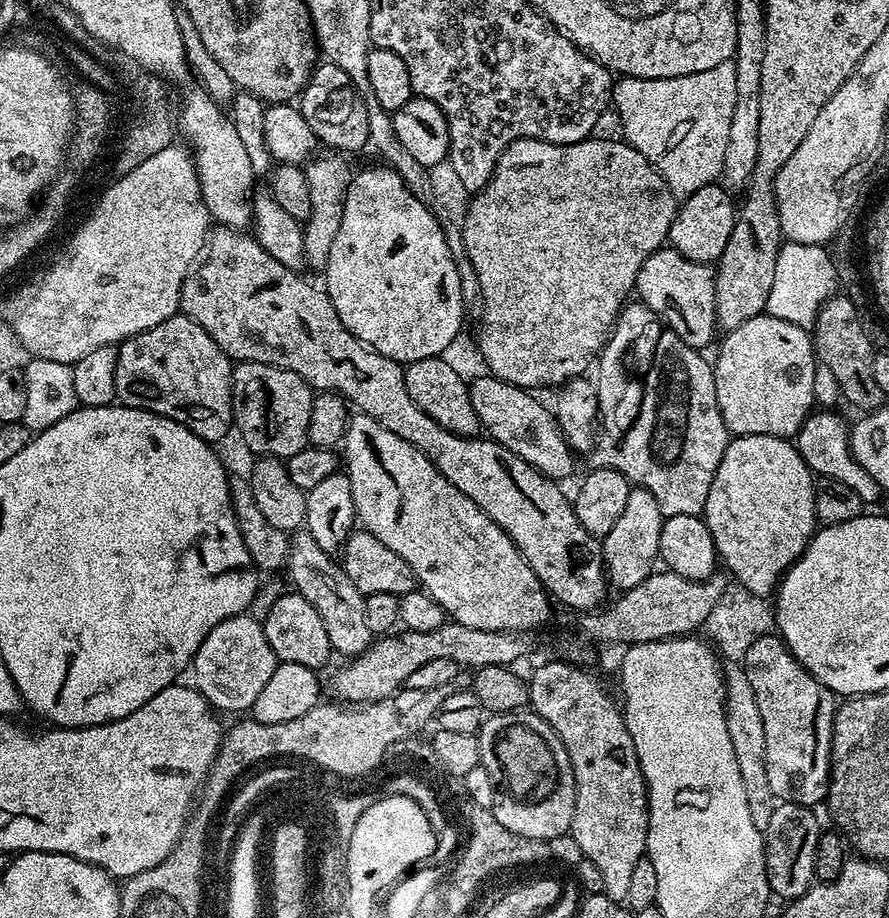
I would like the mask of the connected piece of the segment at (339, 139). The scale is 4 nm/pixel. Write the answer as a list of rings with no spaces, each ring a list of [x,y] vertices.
[[[327,62],[317,63],[312,69],[308,84],[298,97],[298,107],[302,118],[306,118],[310,130],[314,130],[321,145],[329,144],[332,147],[329,149],[340,154],[369,147],[366,106],[363,105],[354,82],[350,82],[350,74],[346,74],[346,70]]]

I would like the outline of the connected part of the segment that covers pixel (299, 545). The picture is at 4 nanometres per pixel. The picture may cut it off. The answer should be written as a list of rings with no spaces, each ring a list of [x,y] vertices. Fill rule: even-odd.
[[[298,530],[289,537],[286,573],[290,576],[291,587],[321,615],[333,651],[344,655],[344,658],[351,658],[369,647],[374,633],[366,626],[364,596],[346,577],[343,565],[332,560],[335,559],[331,553],[322,550],[307,530]]]

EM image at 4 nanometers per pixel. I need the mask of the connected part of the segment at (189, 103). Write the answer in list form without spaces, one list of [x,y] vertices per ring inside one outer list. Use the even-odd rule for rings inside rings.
[[[196,88],[185,98],[181,108],[179,105],[178,132],[189,140],[187,143],[196,162],[196,172],[200,175],[200,193],[208,207],[209,217],[226,228],[247,229],[252,222],[252,183],[257,183],[258,177],[250,166],[238,130],[234,130],[231,115],[225,109],[223,112],[202,89]]]

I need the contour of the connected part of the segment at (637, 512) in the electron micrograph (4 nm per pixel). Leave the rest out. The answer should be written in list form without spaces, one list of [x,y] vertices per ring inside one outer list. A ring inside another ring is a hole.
[[[634,486],[629,489],[621,517],[601,541],[605,575],[613,589],[620,588],[616,590],[628,591],[652,574],[659,559],[661,530],[665,519],[658,507],[658,502],[654,499],[654,494],[645,488]]]

